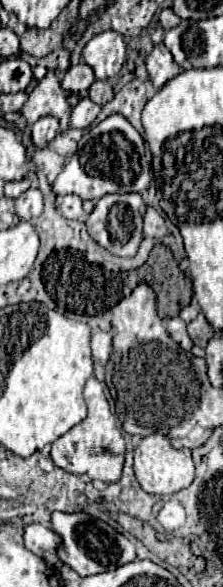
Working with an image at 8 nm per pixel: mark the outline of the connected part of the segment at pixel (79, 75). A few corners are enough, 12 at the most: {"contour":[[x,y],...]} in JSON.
{"contour":[[71,65],[61,87],[83,93],[95,81],[91,67]]}

